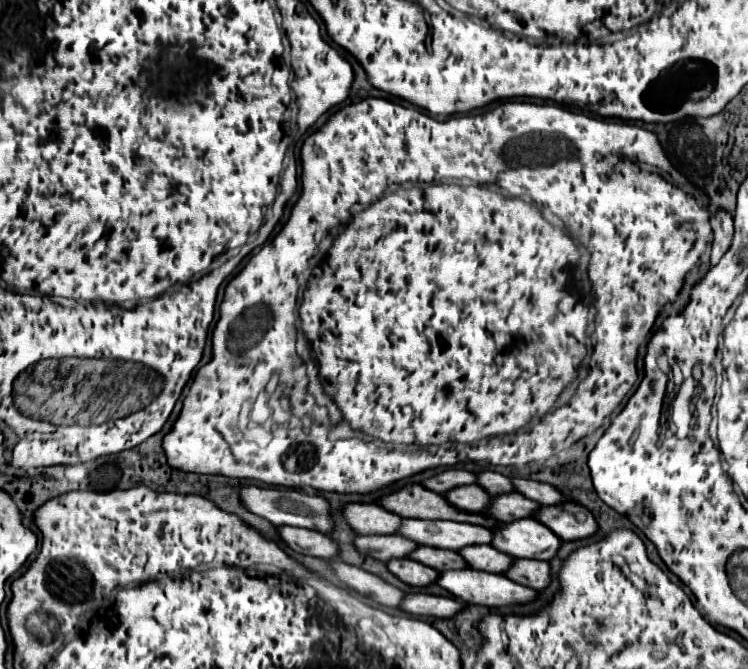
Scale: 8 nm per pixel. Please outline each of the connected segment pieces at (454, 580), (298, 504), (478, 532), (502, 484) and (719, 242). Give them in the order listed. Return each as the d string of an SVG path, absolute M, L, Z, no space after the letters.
M474 568L444 570L440 572L436 584L468 604L506 606L536 598L536 590L520 586L504 574L492 574Z
M246 484L240 486L238 490L240 494L240 502L244 504L246 510L250 510L252 514L270 520L276 526L300 526L300 528L308 528L308 530L318 530L318 532L330 532L332 528L332 520L328 514L328 502L322 496L310 496L304 494L296 488L284 488L284 486L256 486L256 484Z
M402 518L400 530L396 534L410 538L416 544L448 548L448 550L460 550L470 544L490 544L492 540L490 530L482 526L472 526L464 522L444 522L444 520L432 522L418 518Z
M484 470L476 474L476 484L484 490L488 490L488 494L502 494L502 492L512 492L512 484L510 478L492 472L492 470Z
M716 210L710 218L710 224L712 224L712 232L714 232L710 260L712 260L712 264L716 264L732 242L732 214L728 210Z

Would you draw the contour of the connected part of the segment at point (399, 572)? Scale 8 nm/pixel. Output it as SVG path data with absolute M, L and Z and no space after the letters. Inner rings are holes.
M392 558L386 562L386 568L394 576L398 576L404 584L410 584L410 586L428 586L438 576L438 572L432 570L430 566L424 566L410 558Z

